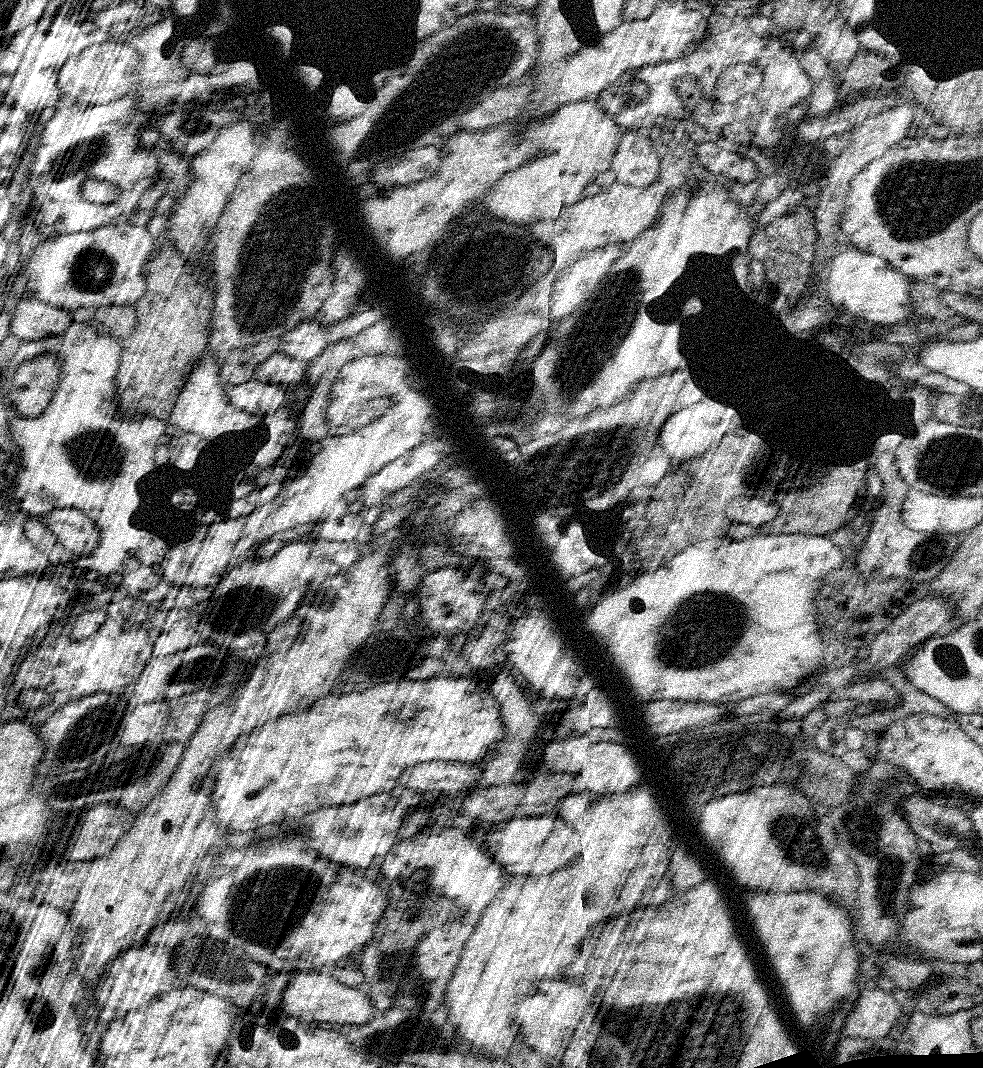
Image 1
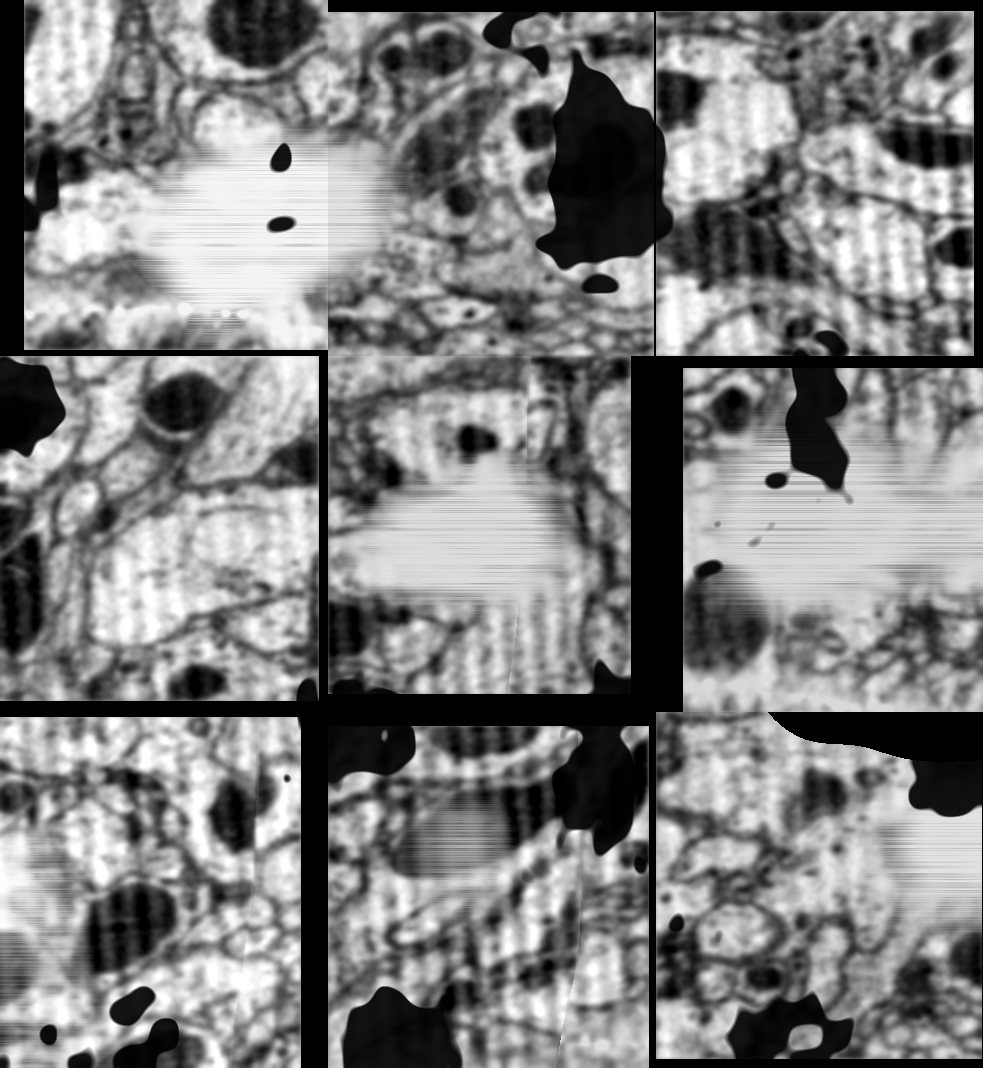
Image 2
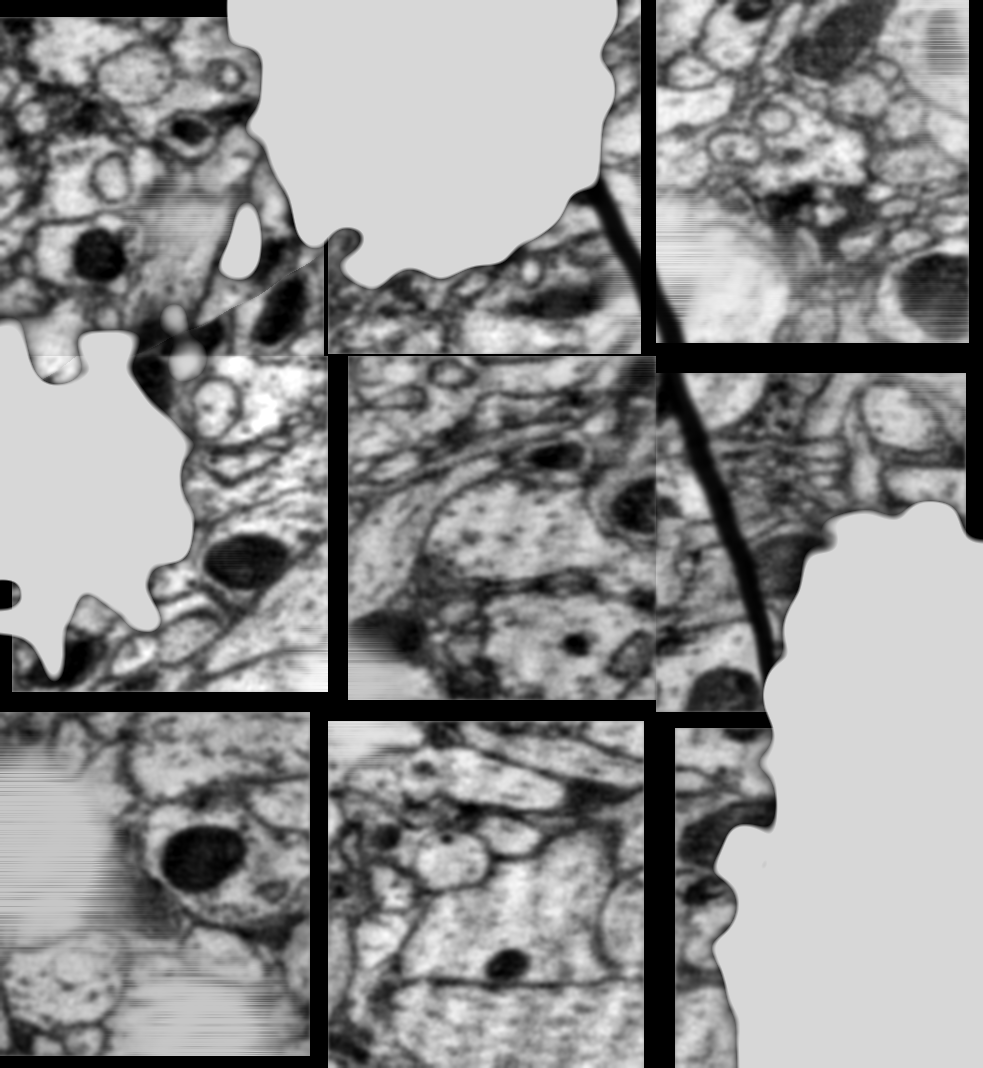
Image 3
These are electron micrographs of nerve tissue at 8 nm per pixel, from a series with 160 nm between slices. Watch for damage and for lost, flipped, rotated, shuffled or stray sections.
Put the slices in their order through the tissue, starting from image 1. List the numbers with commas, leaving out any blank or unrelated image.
1, 3, 2

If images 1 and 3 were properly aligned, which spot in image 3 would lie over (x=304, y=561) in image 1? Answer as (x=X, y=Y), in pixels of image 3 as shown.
(x=310, y=522)

